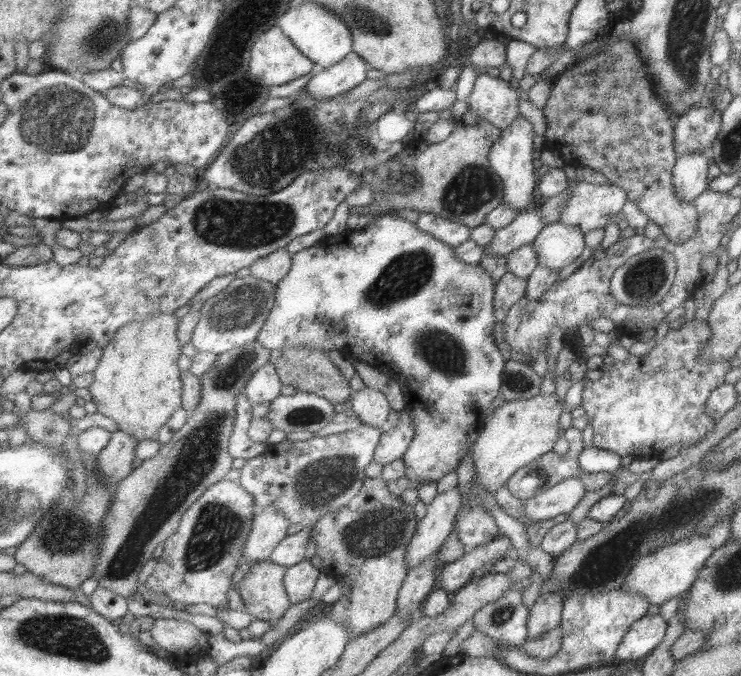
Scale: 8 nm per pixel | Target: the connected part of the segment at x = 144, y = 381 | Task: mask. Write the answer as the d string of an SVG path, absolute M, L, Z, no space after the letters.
M154 314L147 321L125 325L111 344L104 348L100 365L93 372L95 380L88 388L97 411L119 423L121 431L139 441L155 440L167 422L183 406L184 382L178 365L182 343L178 339L179 321L173 314Z

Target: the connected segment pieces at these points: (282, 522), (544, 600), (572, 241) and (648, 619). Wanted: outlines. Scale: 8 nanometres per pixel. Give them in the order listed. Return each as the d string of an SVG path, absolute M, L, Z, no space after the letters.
M275 505L256 515L254 528L243 553L242 569L260 561L268 561L283 539L287 538L287 530L291 524L290 518L279 513Z
M548 592L536 598L529 610L526 622L526 642L558 626L562 609L562 598L556 592Z
M555 222L544 226L532 240L532 245L537 257L536 266L558 270L581 254L584 235L576 227L565 227Z
M658 614L643 615L629 625L614 657L619 660L637 660L647 656L661 642L666 631L666 622Z

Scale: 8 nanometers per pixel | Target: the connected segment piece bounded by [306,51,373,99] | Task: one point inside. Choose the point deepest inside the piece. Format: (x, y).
(327, 83)

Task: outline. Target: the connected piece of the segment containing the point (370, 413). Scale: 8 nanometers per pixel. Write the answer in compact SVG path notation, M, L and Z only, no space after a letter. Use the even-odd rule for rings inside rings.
M366 386L353 394L353 400L352 411L362 423L379 429L388 428L387 420L392 406L383 391Z

